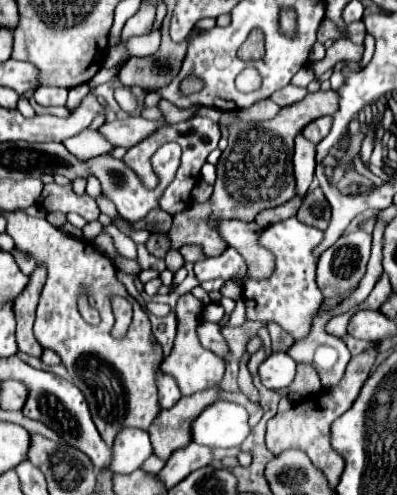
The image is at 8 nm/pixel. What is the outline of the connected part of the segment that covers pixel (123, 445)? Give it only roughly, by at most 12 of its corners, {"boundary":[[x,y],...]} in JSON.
{"boundary":[[122,429],[110,471],[132,473],[154,453],[148,431]]}

